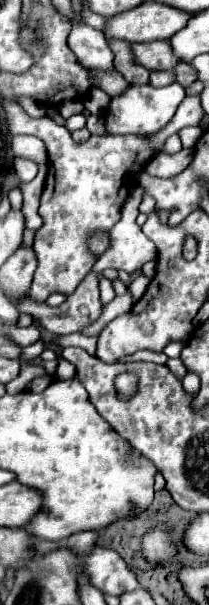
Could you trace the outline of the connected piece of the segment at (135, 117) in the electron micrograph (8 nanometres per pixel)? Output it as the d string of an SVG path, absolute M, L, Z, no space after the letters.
M178 82L164 86L164 88L152 88L150 84L148 86L128 86L128 90L122 96L112 98L110 108L104 116L106 128L110 134L154 134L172 120L184 96L186 92Z

